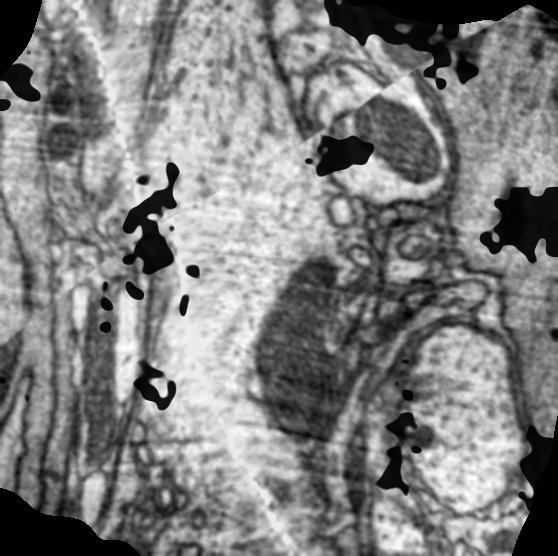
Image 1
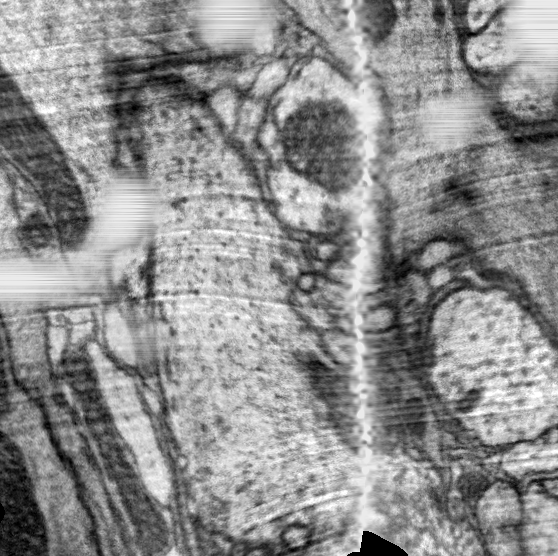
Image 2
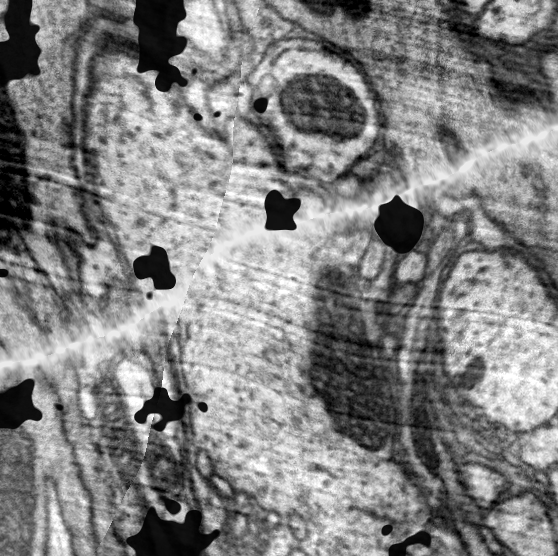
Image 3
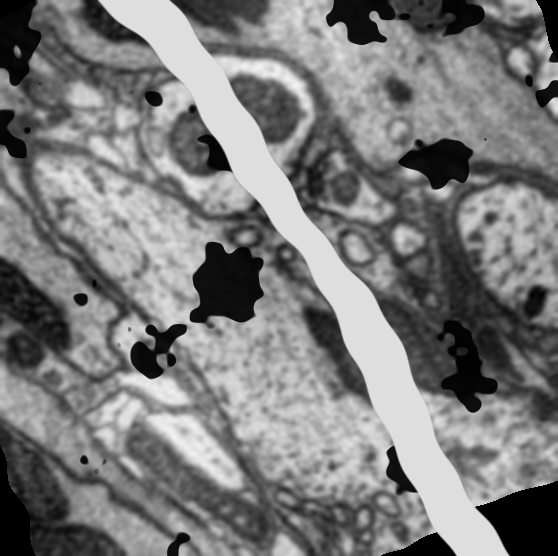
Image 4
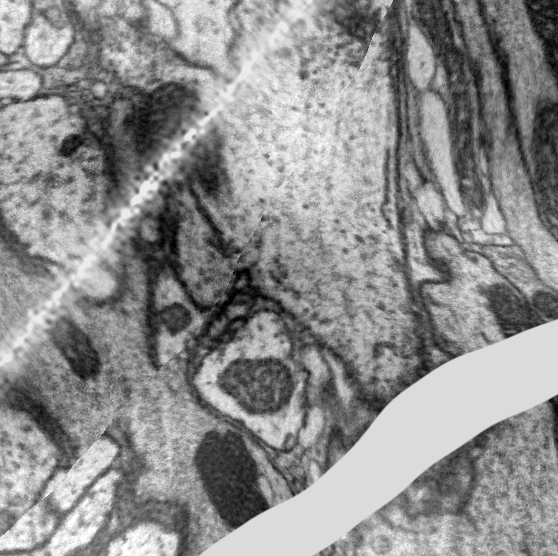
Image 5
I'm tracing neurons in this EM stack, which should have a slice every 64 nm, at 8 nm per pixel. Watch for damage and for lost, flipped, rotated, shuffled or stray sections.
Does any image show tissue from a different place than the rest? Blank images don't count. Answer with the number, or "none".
none

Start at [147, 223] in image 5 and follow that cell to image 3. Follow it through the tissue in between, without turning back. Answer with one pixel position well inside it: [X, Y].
[412, 269]

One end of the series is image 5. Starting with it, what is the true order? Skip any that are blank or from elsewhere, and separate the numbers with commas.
5, 2, 4, 3, 1

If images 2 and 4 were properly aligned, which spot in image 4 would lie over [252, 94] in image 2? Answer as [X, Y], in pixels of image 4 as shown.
[123, 142]

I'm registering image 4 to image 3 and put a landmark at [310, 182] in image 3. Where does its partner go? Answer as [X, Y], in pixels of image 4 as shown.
[232, 216]

